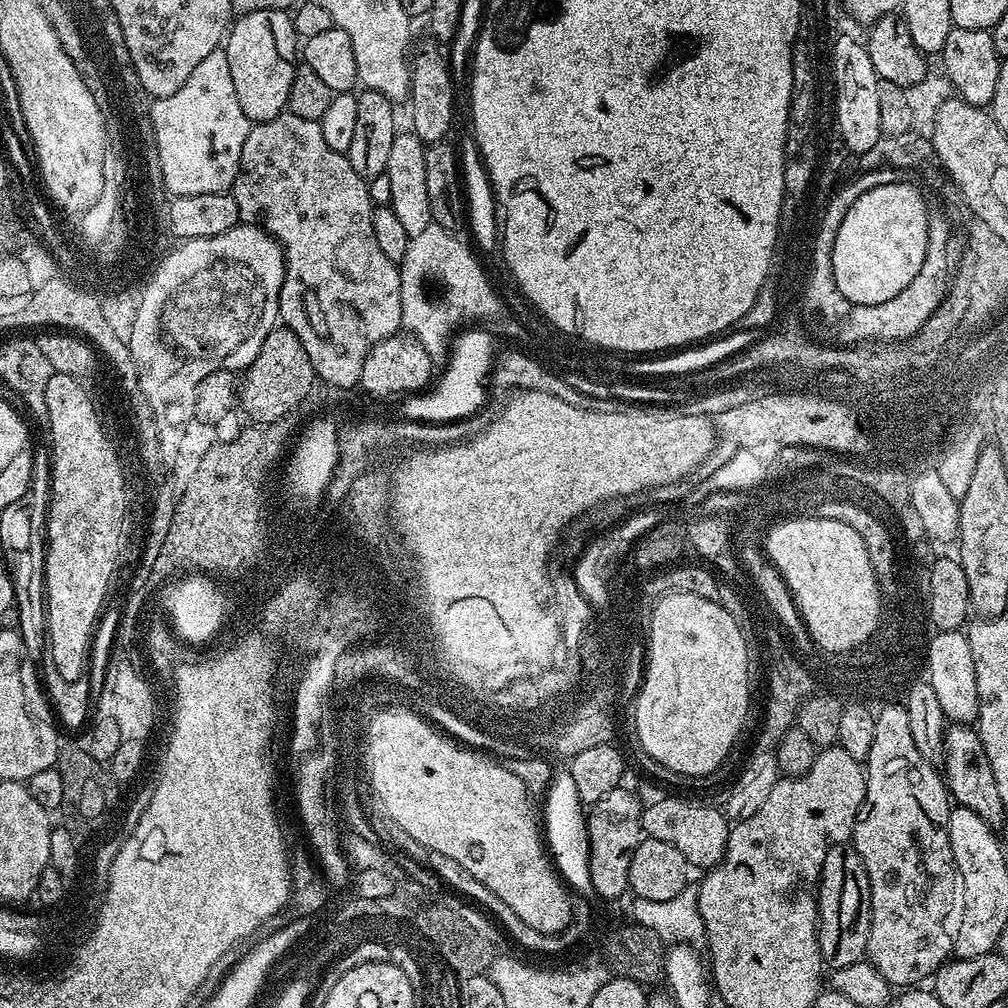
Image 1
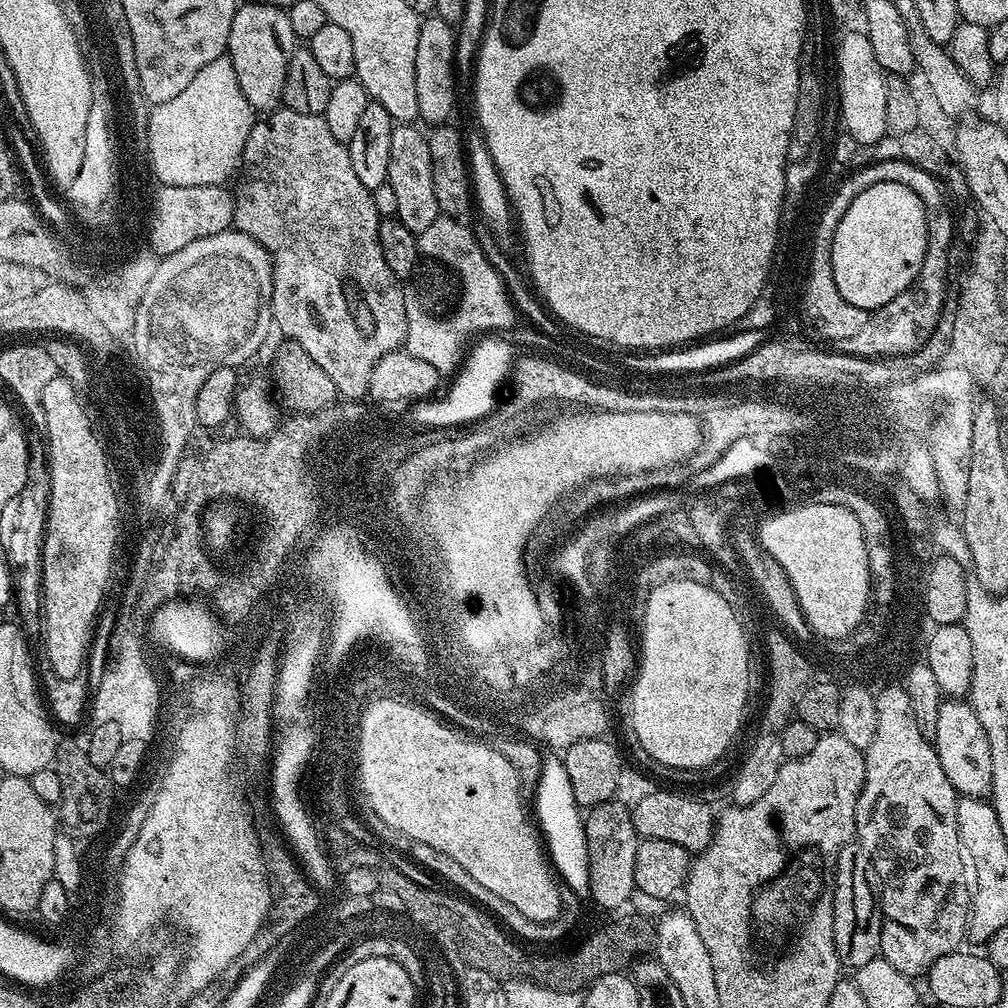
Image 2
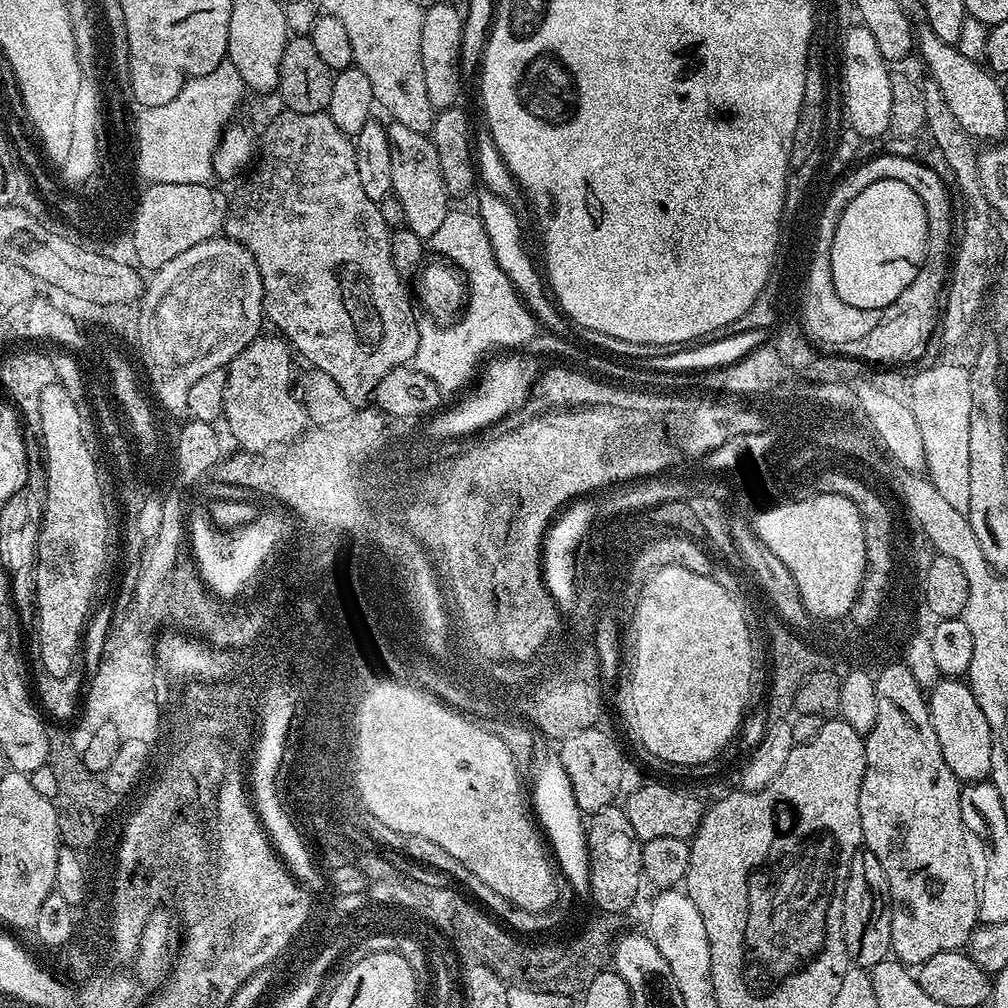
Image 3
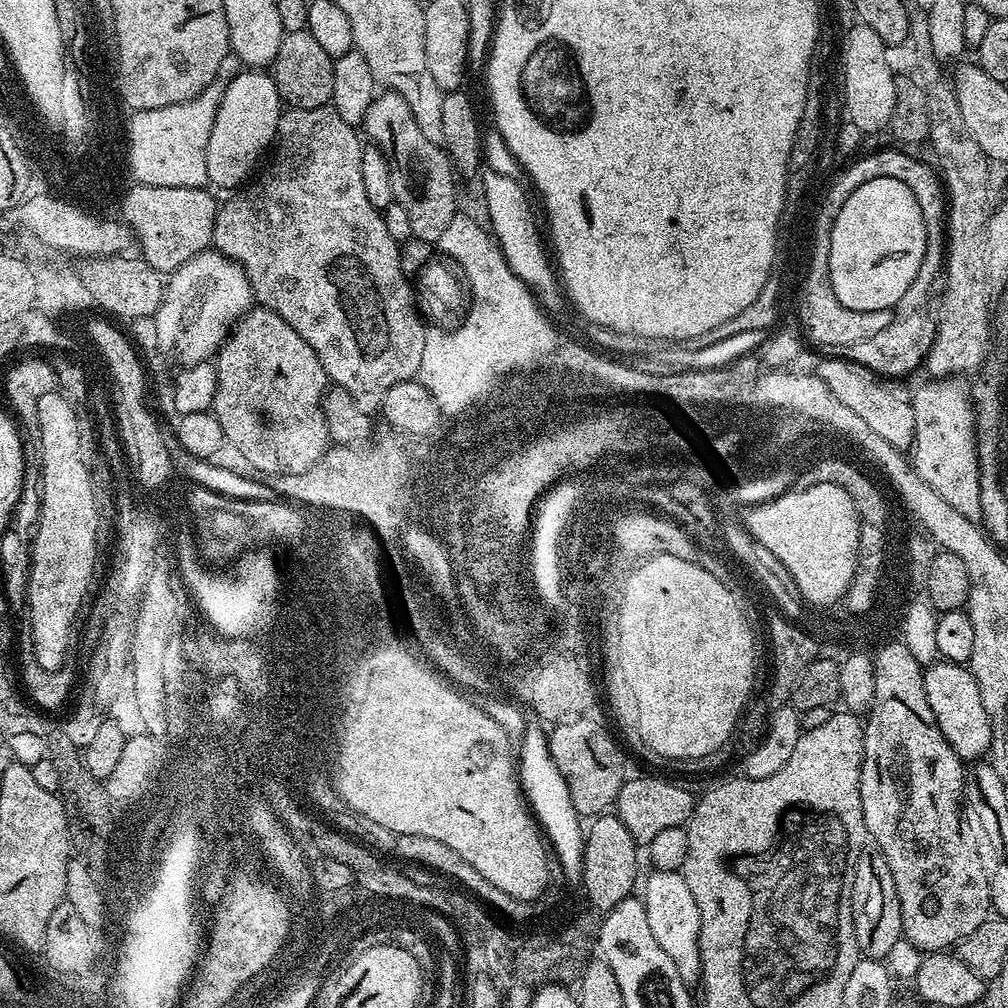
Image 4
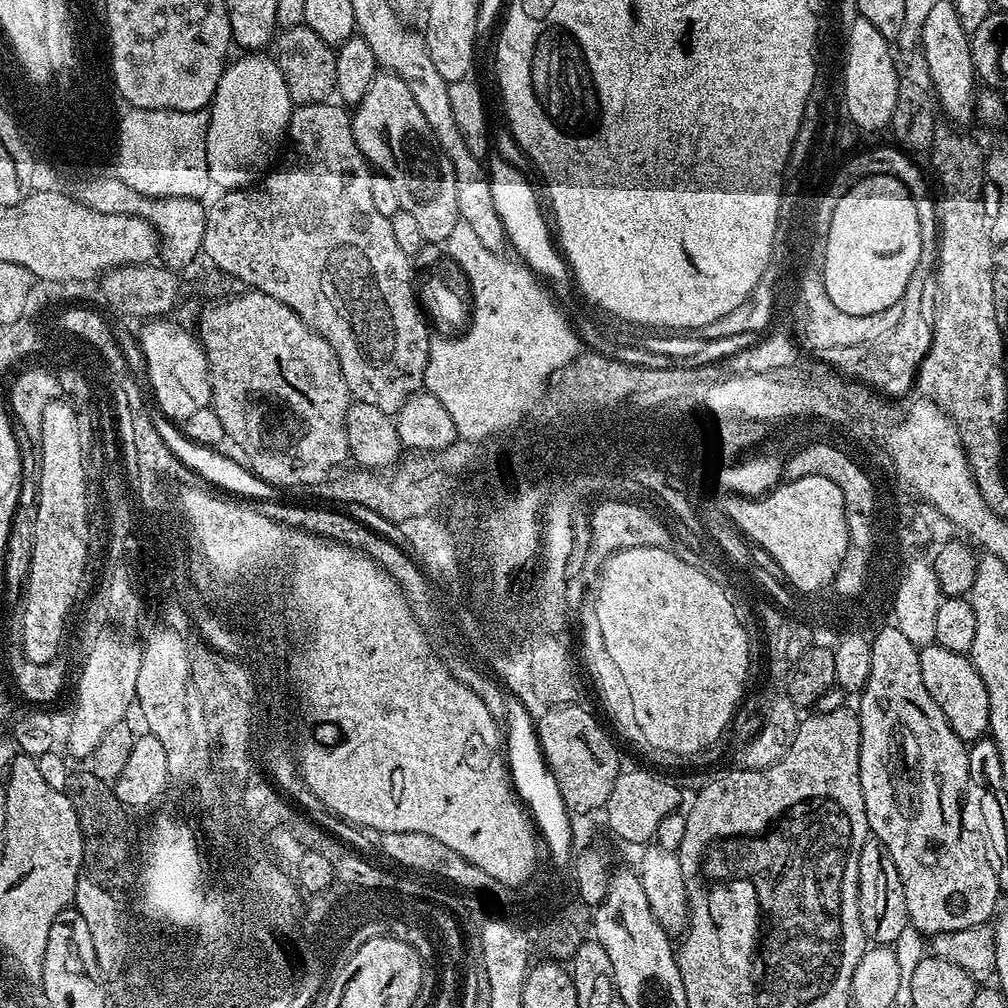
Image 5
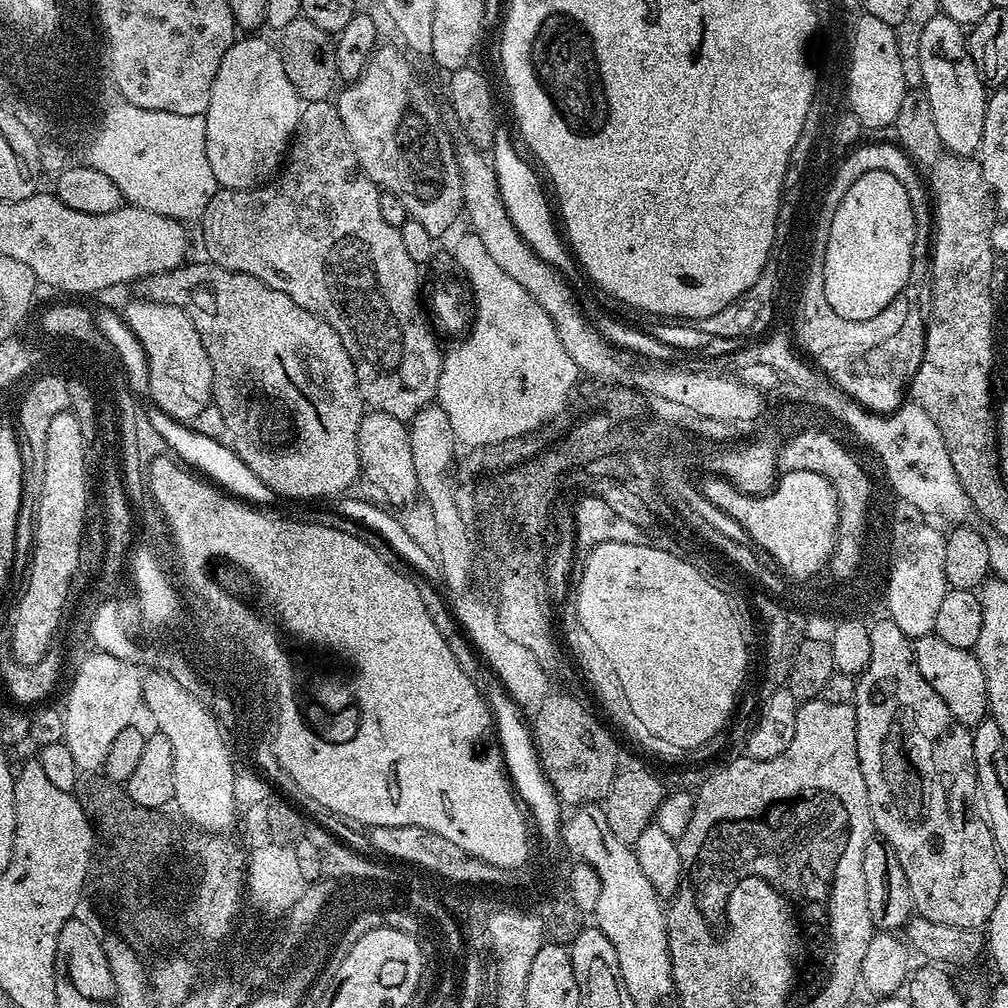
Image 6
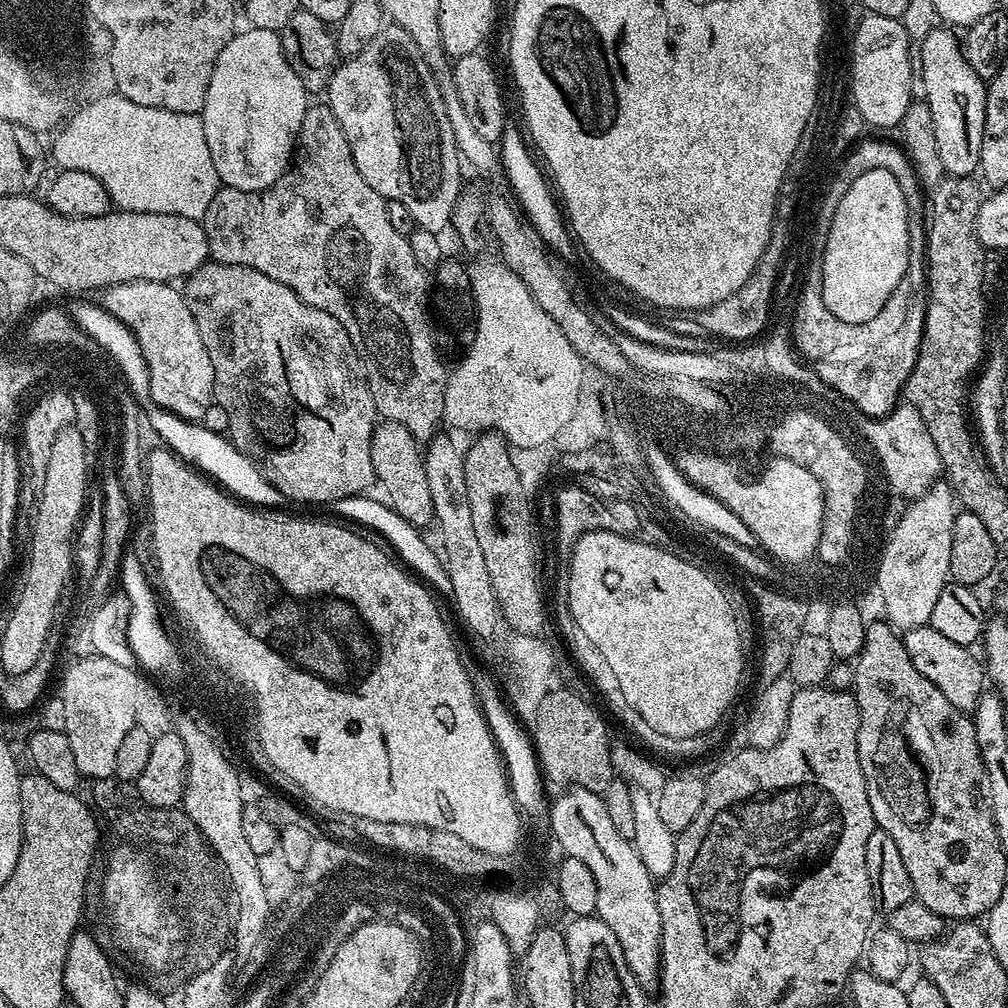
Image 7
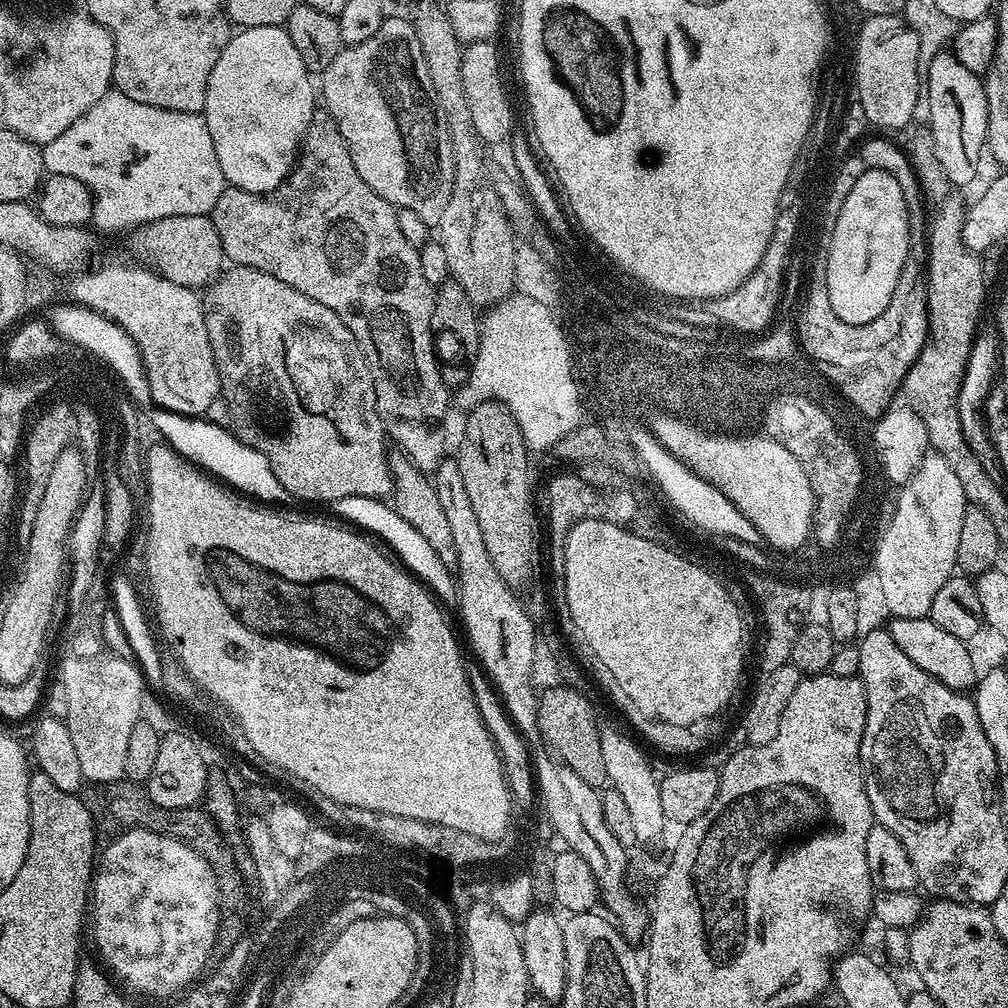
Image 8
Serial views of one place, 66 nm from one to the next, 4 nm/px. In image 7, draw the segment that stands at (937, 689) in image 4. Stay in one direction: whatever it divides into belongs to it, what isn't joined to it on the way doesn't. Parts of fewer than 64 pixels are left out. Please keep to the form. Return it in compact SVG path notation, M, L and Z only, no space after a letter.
M930 626L909 628L903 633L902 639L906 654L910 654L910 662L914 662L922 678L930 678L930 682L934 682L934 686L938 686L938 690L946 694L946 699L953 706L958 706L958 710L969 714L976 711L980 696L986 690L986 668L981 657L972 653L971 647L950 642L950 638L938 634L938 630Z

